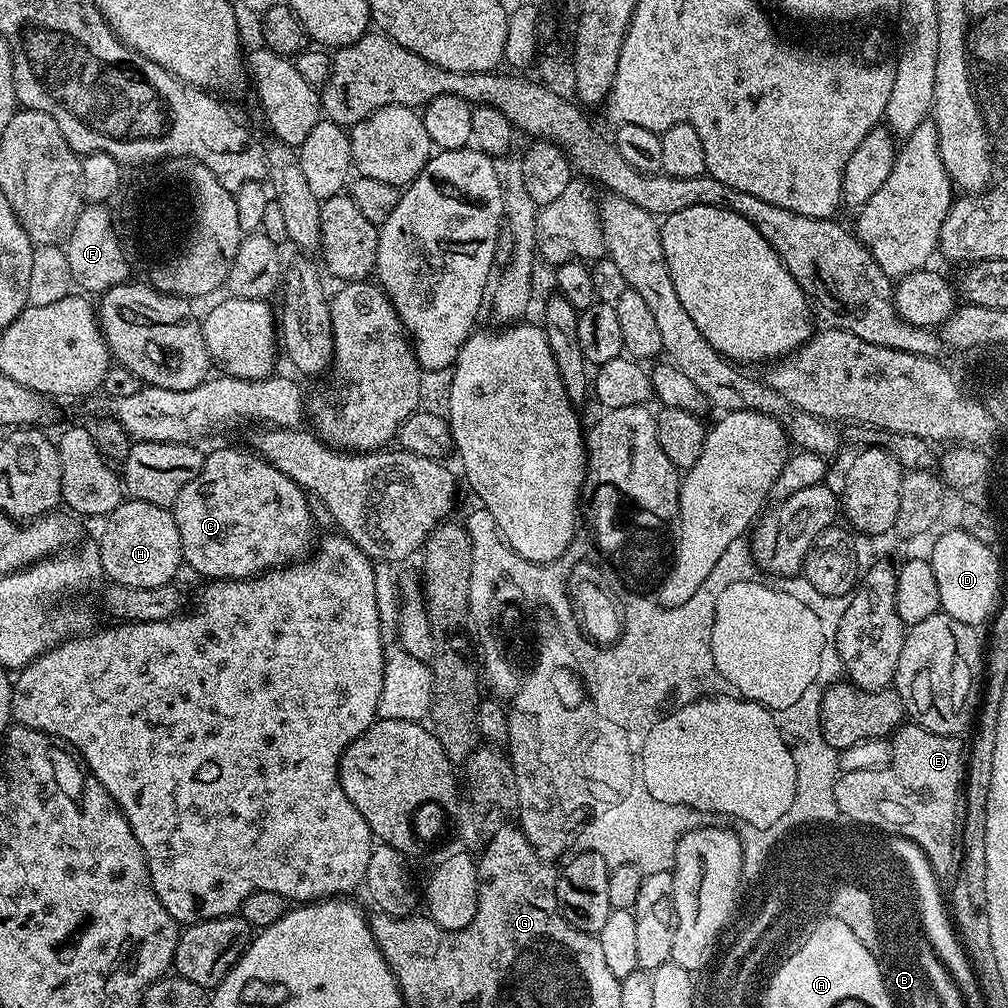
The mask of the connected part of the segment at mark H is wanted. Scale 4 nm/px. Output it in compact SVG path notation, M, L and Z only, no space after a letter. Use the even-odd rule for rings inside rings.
M128 498L108 513L103 524L98 537L100 561L104 576L111 583L157 588L177 579L176 571L182 568L184 555L178 526L169 509Z

